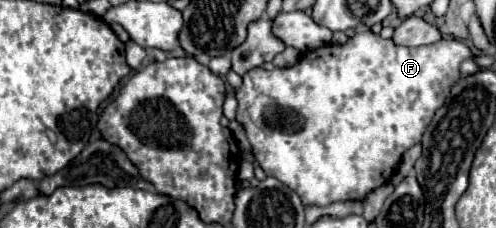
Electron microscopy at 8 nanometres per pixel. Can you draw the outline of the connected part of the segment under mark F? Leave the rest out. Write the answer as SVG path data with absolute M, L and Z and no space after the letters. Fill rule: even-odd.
M375 32L353 34L353 36L349 36L349 40L345 44L325 44L325 46L321 46L321 50L317 54L315 52L305 52L295 66L289 66L289 68L273 68L273 70L253 68L251 72L247 72L243 76L243 86L237 90L237 100L239 100L237 120L243 124L243 128L247 132L247 140L251 144L251 148L253 148L255 160L265 170L265 174L281 180L283 184L287 184L287 188L291 188L293 192L299 194L299 198L301 198L303 204L329 206L333 202L343 202L343 200L363 200L363 196L367 196L371 190L375 190L377 186L383 186L383 184L389 182L389 178L395 172L395 154L397 154L397 164L399 164L403 152L409 150L413 144L421 142L421 136L427 130L427 124L431 122L431 116L435 114L435 110L439 110L443 106L443 100L447 98L447 92L451 92L453 84L459 80L459 76L461 76L461 72L459 72L461 62L467 60L467 58L471 58L471 56L473 54L471 54L469 46L465 42L461 42L461 40L455 40L455 38L441 38L439 42L429 44L429 46L407 48L407 46L397 46L393 40L383 40ZM259 96L271 98L271 104L265 106L265 112L259 118L257 116L253 118L251 112L249 112L249 108L255 104L255 100Z

